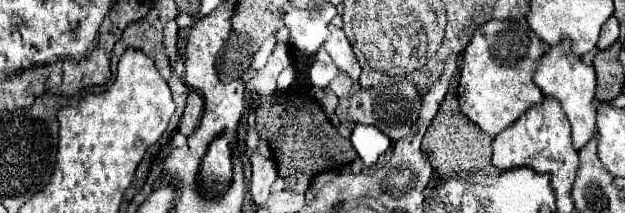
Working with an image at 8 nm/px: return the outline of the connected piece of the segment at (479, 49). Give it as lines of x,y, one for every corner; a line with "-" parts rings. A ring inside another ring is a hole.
526,19
518,21
488,21
476,29
468,47
462,53
458,103
460,111
474,121
484,133
498,135
512,125
530,105
544,99
542,91
532,81
538,59
544,47
540,37
528,27

